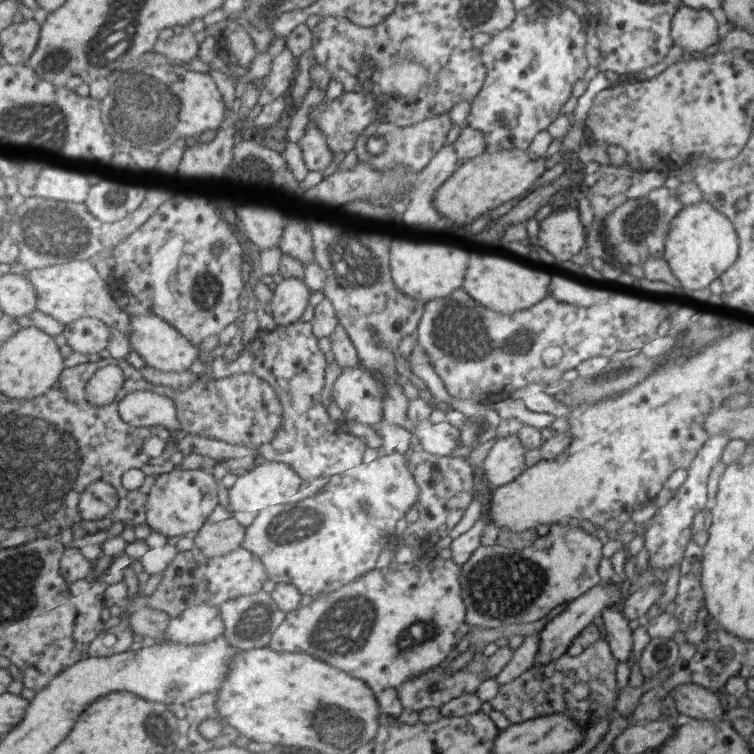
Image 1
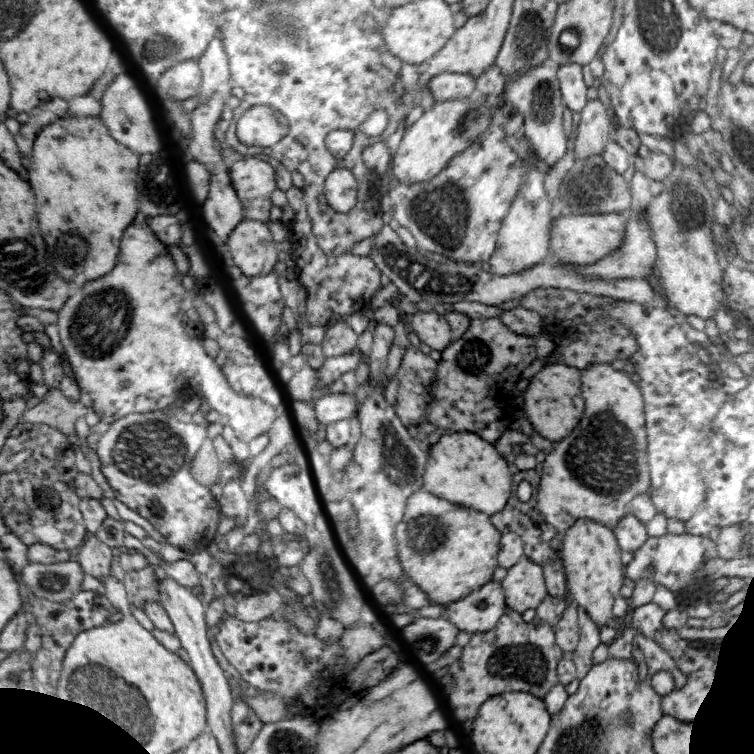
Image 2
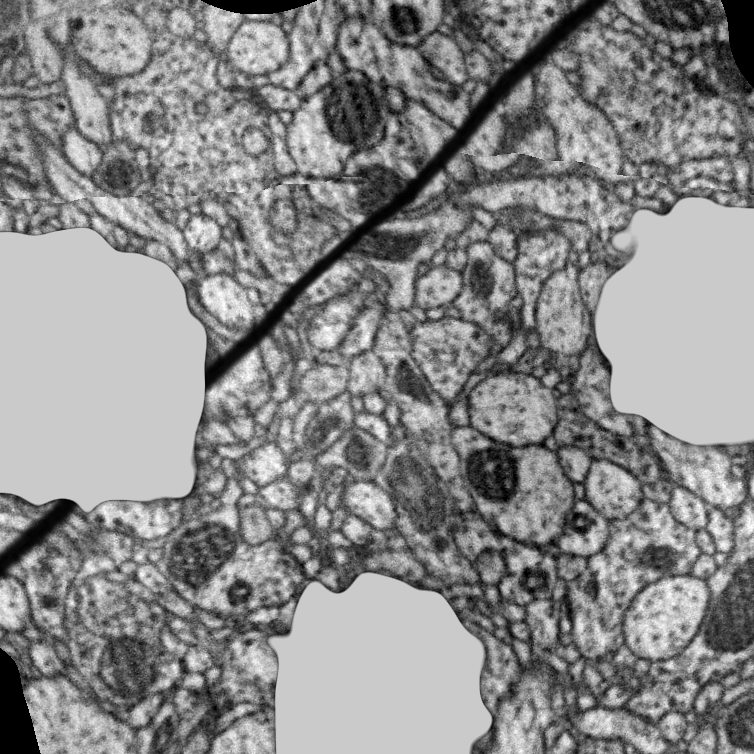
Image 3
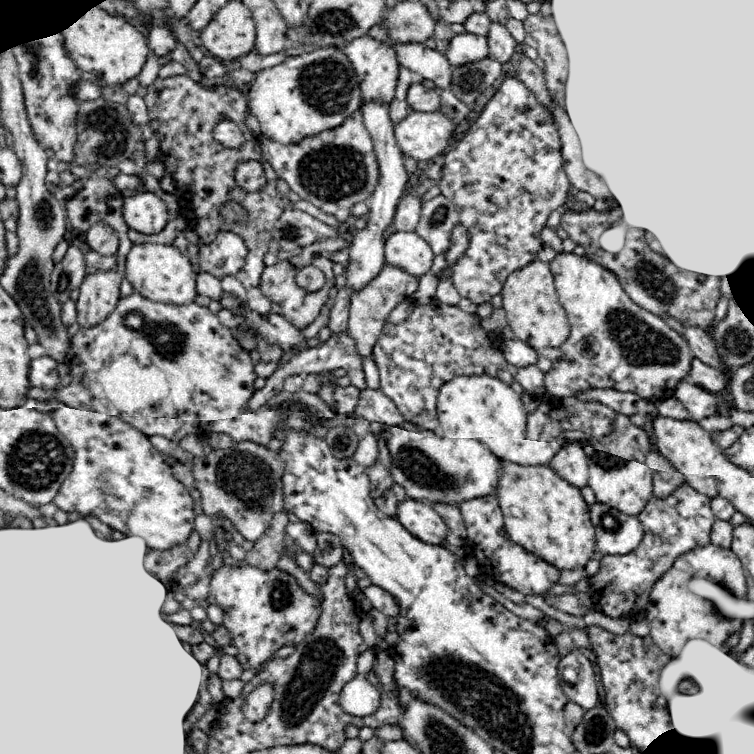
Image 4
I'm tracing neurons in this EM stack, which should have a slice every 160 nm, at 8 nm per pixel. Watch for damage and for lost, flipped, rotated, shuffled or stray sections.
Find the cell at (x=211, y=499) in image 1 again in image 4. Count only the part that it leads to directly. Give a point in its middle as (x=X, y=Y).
(x=144, y=213)

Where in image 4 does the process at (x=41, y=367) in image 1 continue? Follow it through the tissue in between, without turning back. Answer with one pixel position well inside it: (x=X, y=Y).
(x=230, y=35)

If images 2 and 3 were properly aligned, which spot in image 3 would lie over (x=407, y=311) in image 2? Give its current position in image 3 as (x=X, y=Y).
(x=400, y=287)

